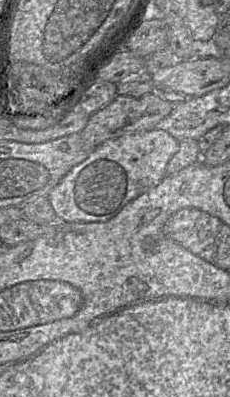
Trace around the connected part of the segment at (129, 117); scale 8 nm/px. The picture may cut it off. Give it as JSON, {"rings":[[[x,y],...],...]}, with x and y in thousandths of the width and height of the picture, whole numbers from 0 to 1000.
{"rings":[[[683,229],[609,244],[509,239],[474,264],[391,290],[378,315],[348,332],[357,355],[383,375],[404,378],[465,353],[674,325],[674,317],[743,285],[757,267],[761,259],[709,249],[704,237]]]}

